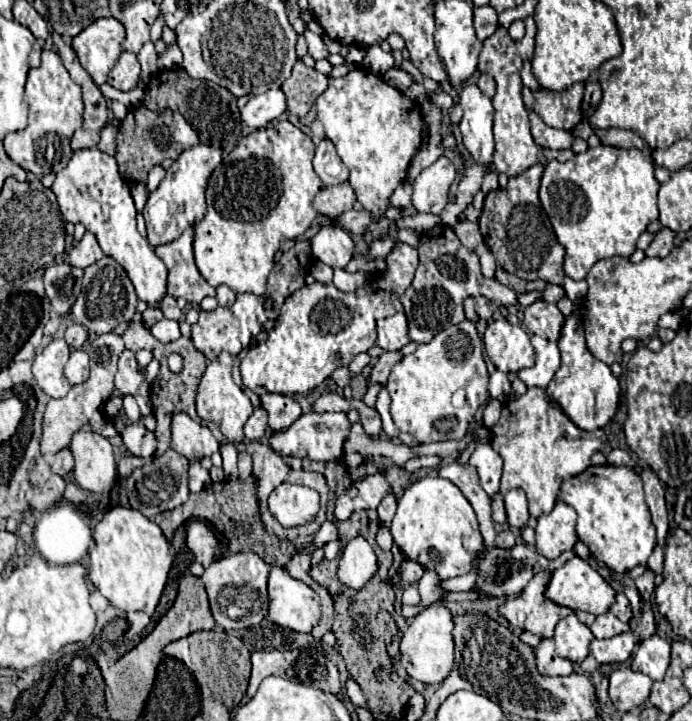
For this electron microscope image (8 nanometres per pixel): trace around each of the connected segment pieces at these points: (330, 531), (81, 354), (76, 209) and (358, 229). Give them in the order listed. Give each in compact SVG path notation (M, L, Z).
M326 520L326 522L322 524L320 532L316 534L316 538L314 538L314 544L310 546L310 552L314 552L318 546L322 546L322 544L326 544L326 542L330 542L330 540L336 540L336 538L338 538L338 528L336 528L336 524Z
M72 350L70 360L64 368L64 376L68 378L70 384L86 382L86 378L88 378L88 354L84 350Z
M98 148L76 150L72 160L68 162L66 170L56 174L52 190L54 190L56 198L58 198L58 206L60 206L60 212L62 212L64 220L72 222L72 224L82 222L88 228L88 232L92 232L96 236L102 252L106 256L112 256L128 272L128 276L130 276L130 280L132 280L132 284L136 288L138 298L148 302L150 308L158 308L162 298L166 296L166 276L168 276L168 272L166 272L164 262L156 256L154 248L150 248L150 244L136 230L136 206L134 206L134 200L130 196L130 186L124 182L124 178L118 172L118 164L116 164L114 156L104 154Z
M348 210L348 212L344 212L344 214L340 214L338 218L336 218L336 222L344 228L344 230L348 230L350 234L354 234L354 236L362 236L364 234L364 230L374 222L374 218L368 214L368 212L356 212L356 210Z

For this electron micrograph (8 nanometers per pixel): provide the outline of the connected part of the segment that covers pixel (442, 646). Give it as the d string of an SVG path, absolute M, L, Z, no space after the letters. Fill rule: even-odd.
M430 606L412 618L412 624L400 638L400 662L408 676L424 684L440 684L454 668L454 640L452 614L446 606Z

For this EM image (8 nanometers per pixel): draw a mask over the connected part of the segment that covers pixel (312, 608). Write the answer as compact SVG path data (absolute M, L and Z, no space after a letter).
M274 566L270 570L268 578L268 594L270 594L270 608L268 608L268 618L284 628L290 628L294 632L310 632L316 622L320 620L320 598L312 588L308 588L304 582L290 578L280 566Z

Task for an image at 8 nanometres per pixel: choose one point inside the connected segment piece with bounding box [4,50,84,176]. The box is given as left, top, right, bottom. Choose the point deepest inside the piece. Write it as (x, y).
(55, 102)

